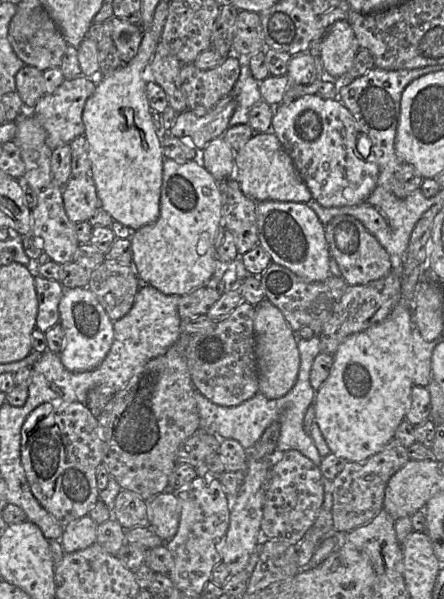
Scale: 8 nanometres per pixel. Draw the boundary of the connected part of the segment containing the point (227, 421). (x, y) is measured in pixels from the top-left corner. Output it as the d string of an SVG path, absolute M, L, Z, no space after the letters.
M315 335L310 340L297 337L300 354L300 367L297 380L293 388L283 397L268 399L261 392L242 404L234 407L216 405L205 398L199 391L195 391L195 400L200 415L200 427L204 427L208 434L215 434L222 439L234 439L249 453L260 440L264 431L274 422L281 426L277 444L277 454L288 450L297 450L309 458L315 465L320 466L322 457L311 438L304 431L303 421L308 407L314 403L316 392L310 384L310 373L313 362L321 352L320 338Z

